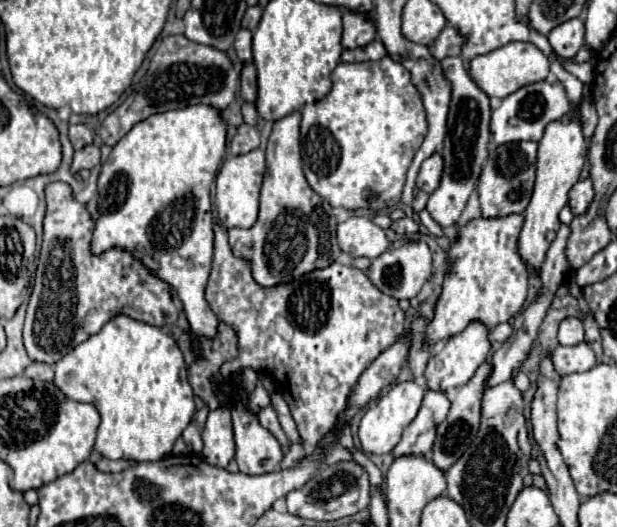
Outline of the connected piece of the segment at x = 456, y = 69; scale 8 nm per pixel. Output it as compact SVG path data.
M446 57L440 61L446 79L452 83L452 101L448 113L448 133L444 139L442 159L444 171L440 179L440 187L428 199L428 213L432 219L446 227L452 227L460 221L462 211L466 209L468 197L476 187L476 179L480 177L482 165L488 159L488 143L490 143L490 99L488 95L470 79L460 57Z

